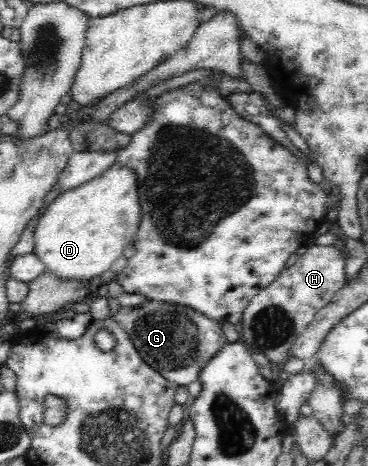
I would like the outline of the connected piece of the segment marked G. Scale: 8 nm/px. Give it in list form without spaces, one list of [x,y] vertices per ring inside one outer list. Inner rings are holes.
[[[150,300],[145,307],[137,309],[119,306],[113,318],[127,332],[141,359],[161,378],[178,387],[186,387],[196,381],[205,364],[227,342],[219,322],[205,317],[200,311],[176,303]]]

